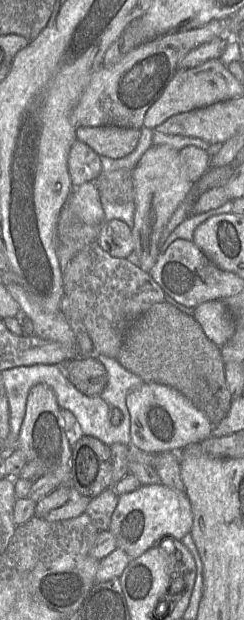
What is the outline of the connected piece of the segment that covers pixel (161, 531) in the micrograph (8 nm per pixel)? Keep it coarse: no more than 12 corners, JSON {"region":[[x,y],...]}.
{"region":[[185,491],[119,496],[109,531],[130,560],[191,532]]}

